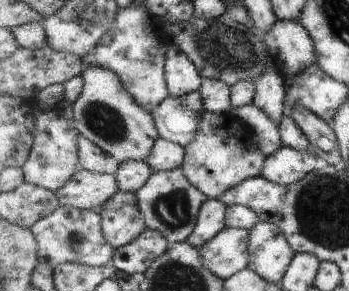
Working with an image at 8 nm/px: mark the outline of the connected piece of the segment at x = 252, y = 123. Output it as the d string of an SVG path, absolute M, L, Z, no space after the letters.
M256 103L242 106L234 111L245 126L254 131L258 144L260 144L260 150L266 154L267 159L285 147L281 124L272 120L272 116L268 116L260 106L256 106Z

